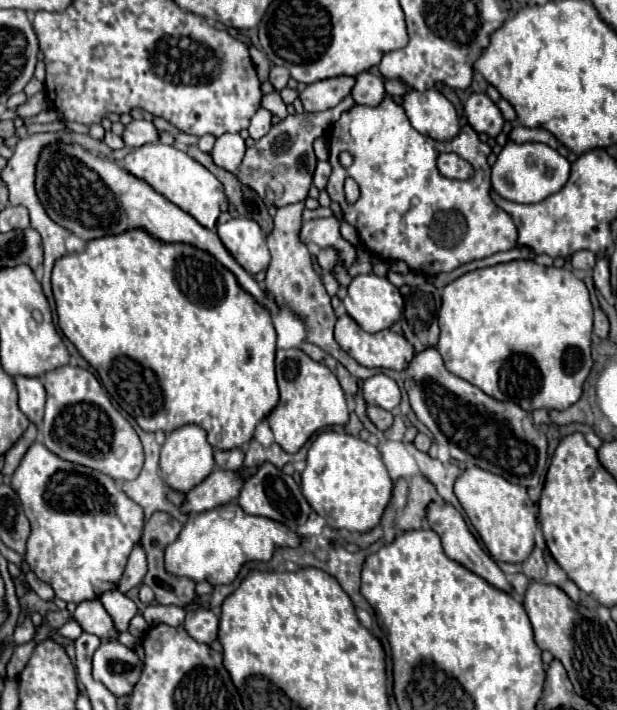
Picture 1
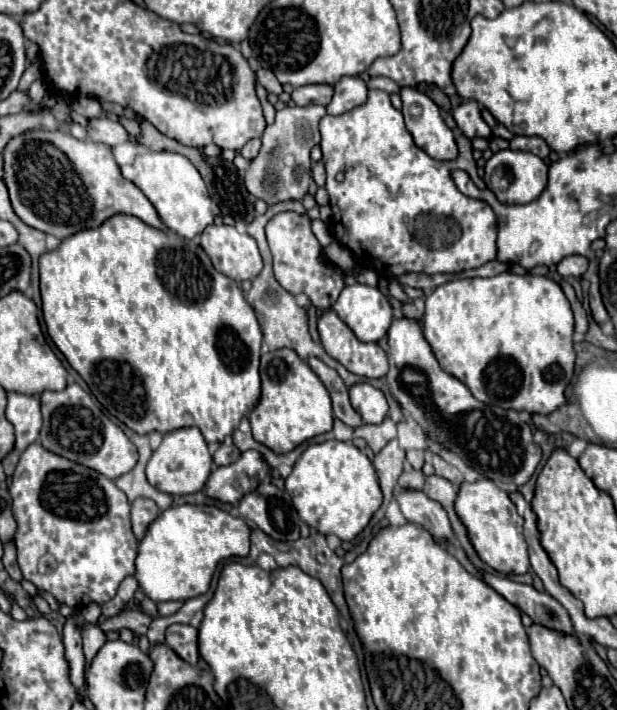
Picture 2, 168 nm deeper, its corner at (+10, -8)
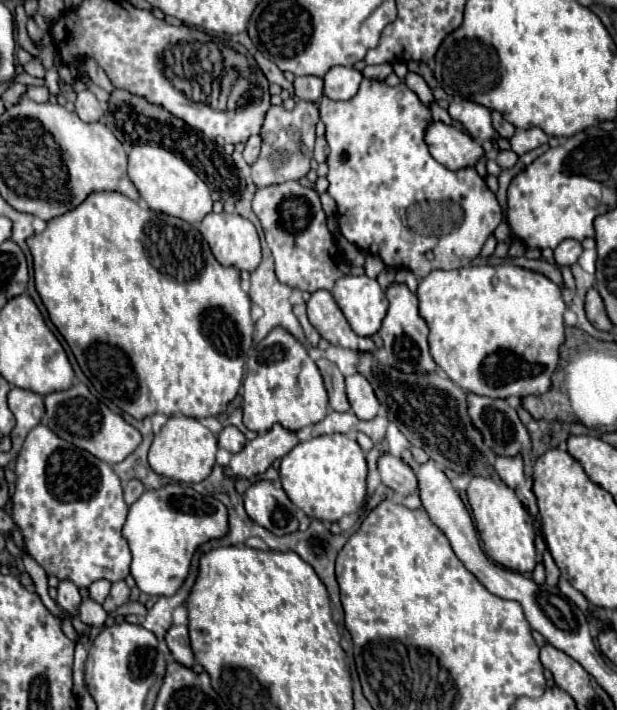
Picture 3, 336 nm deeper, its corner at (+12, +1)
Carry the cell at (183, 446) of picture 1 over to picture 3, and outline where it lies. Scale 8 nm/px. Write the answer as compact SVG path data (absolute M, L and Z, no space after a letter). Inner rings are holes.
M172 415L168 423L160 429L160 433L154 435L148 453L148 463L158 475L184 481L184 483L198 483L212 473L212 467L216 463L216 449L218 449L216 435L208 427L204 427L198 419Z

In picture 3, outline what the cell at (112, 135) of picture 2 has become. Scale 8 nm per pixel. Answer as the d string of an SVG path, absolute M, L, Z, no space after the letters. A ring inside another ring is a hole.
M88 89L80 91L78 97L76 97L76 115L82 119L82 121L100 121L102 119L102 107L96 99L96 95Z

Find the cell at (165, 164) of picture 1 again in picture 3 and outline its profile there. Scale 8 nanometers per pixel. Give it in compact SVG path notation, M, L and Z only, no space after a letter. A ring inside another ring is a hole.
M136 145L128 155L128 175L136 185L142 201L146 201L146 205L154 211L180 217L188 223L202 221L212 211L212 197L206 183L192 171L192 167L184 159L162 147Z

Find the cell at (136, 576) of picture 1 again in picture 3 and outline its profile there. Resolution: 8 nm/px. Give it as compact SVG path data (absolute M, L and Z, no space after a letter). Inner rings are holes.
M116 581L116 583L112 583L110 595L108 595L108 599L102 603L102 607L104 607L108 613L112 613L112 611L118 609L120 605L124 605L124 603L128 601L128 597L130 597L128 585L126 585L124 581Z

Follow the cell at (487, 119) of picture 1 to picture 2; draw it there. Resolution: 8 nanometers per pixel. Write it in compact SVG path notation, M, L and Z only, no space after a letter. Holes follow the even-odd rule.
M466 100L462 102L454 112L452 112L458 128L462 130L464 136L468 136L470 140L480 136L480 138L488 138L490 136L490 126L482 120L480 116L480 106L474 100Z

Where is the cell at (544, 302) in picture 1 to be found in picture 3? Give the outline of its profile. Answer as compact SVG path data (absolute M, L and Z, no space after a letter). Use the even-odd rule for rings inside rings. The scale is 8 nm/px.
M476 265L460 269L434 269L418 283L420 315L430 327L428 345L436 365L464 391L500 397L542 395L550 389L550 377L558 365L558 349L564 343L562 315L566 305L560 287L542 273L518 265Z

